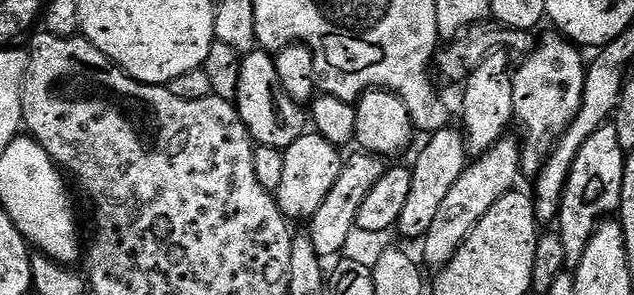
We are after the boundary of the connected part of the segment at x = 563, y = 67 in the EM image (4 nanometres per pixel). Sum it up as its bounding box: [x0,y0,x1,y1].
[513,33,587,177]

